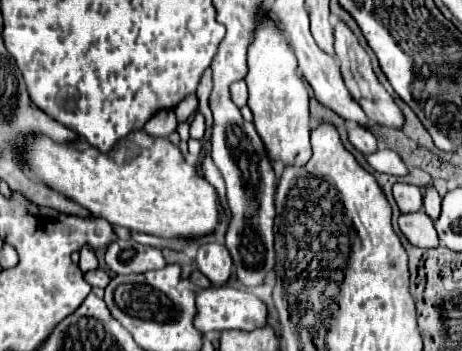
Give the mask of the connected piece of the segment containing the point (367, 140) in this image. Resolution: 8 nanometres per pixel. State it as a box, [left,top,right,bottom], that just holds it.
[348,124,378,156]

